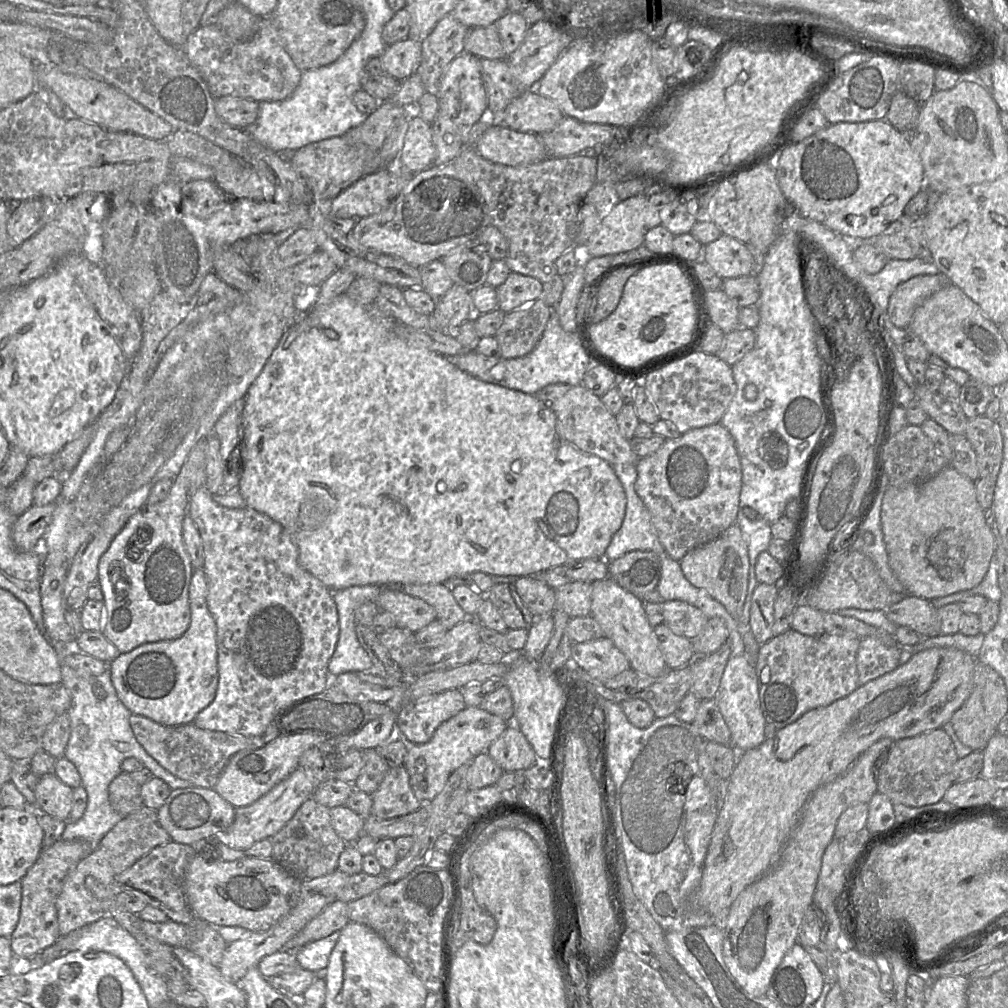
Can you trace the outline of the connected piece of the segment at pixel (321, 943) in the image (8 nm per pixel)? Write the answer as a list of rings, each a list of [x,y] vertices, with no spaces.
[[[340,931],[304,945],[295,952],[295,957],[301,968],[309,971],[320,971],[326,969],[330,954],[340,936]]]

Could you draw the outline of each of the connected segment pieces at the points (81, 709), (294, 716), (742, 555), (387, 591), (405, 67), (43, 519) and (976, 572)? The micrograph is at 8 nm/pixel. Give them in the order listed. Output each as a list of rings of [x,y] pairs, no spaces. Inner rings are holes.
[[[62,664],[62,683],[71,695],[71,706],[68,710],[70,738],[64,756],[75,765],[81,776],[82,786],[87,793],[87,807],[78,821],[67,820],[60,839],[86,841],[95,851],[101,839],[123,819],[109,802],[108,787],[121,772],[121,764],[126,758],[138,759],[154,777],[163,780],[171,790],[193,786],[189,781],[182,780],[164,769],[137,741],[130,725],[132,713],[119,699],[109,669],[99,676],[94,676],[87,669],[73,669]]]
[[[335,687],[326,688],[322,693],[293,703],[274,720],[279,734],[316,734],[328,741],[339,741],[357,734],[368,722],[383,715],[397,717],[397,709],[389,703],[359,701],[351,698]]]
[[[738,524],[731,525],[715,540],[689,551],[679,563],[686,579],[695,587],[705,589],[714,599],[723,604],[737,621],[737,629],[745,646],[745,657],[755,666],[761,645],[751,631],[750,622],[745,624],[745,616],[743,616],[750,563],[748,545]]]
[[[386,586],[375,600],[380,611],[393,615],[399,628],[415,633],[437,619],[435,609],[422,599],[404,593],[400,586]]]
[[[404,39],[387,45],[380,56],[387,75],[402,81],[416,74],[421,62],[421,40]]]
[[[55,502],[44,506],[33,505],[17,517],[12,528],[12,540],[18,551],[29,552],[34,549],[51,523],[55,509]]]
[[[951,466],[921,484],[888,485],[882,501],[881,522],[891,570],[907,594],[929,601],[976,587],[995,554],[995,536],[977,501],[974,481]]]

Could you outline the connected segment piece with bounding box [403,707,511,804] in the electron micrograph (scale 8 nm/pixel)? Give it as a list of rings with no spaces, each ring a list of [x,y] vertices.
[[[466,707],[440,724],[428,742],[408,745],[403,766],[409,774],[410,786],[416,798],[422,804],[432,801],[442,791],[450,774],[485,752],[509,724],[503,718],[479,707]]]

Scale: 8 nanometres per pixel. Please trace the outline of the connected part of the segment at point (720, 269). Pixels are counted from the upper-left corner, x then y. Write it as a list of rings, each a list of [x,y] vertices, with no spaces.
[[[726,234],[704,245],[701,259],[722,279],[749,276],[754,271],[754,256],[749,247]]]

